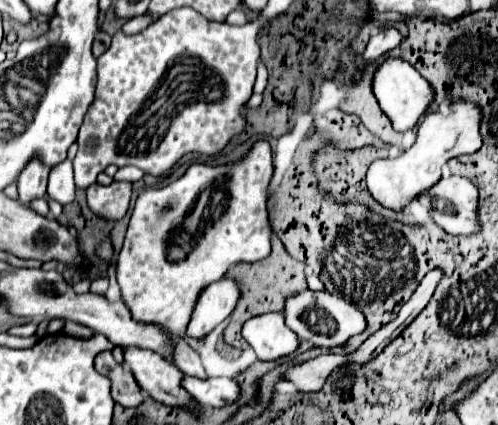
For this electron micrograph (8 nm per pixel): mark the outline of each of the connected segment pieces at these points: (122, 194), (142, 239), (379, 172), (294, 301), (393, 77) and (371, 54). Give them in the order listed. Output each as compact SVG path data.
M112 182L110 186L92 184L86 192L88 192L88 206L96 216L120 220L128 212L132 184L130 182Z
M258 140L238 162L224 166L192 164L178 180L170 182L164 188L146 188L136 198L136 206L126 230L126 240L116 260L116 282L120 286L122 300L130 308L130 314L136 322L156 324L168 332L170 340L174 342L172 364L188 376L206 378L200 358L184 342L192 304L196 304L200 288L220 280L232 264L258 262L270 252L272 226L266 204L272 174L274 164L270 144L268 140Z
M448 96L448 114L442 110L426 112L422 122L418 124L418 136L410 150L402 152L396 158L376 160L370 164L368 170L368 190L372 196L386 208L400 210L402 198L416 198L418 194L426 192L440 180L440 168L452 158L462 154L474 154L482 148L482 136L480 136L480 122L482 122L482 110L478 104Z
M302 290L294 296L288 296L284 300L284 322L300 340L308 340L308 342L314 342L316 346L324 346L324 348L342 346L350 336L354 336L366 328L364 314L352 302L346 302L344 298L334 296L326 290L322 290L322 292Z
M394 56L386 58L374 72L372 92L374 92L380 108L384 110L384 114L392 120L394 130L398 130L398 132L406 132L406 130L414 128L418 124L418 118L428 110L428 106L434 98L432 86L406 60L394 58Z
M384 28L384 30L378 30L370 36L370 42L364 50L364 60L366 62L372 62L376 60L378 56L390 52L392 48L396 48L398 44L402 42L402 34L396 30L396 28Z

